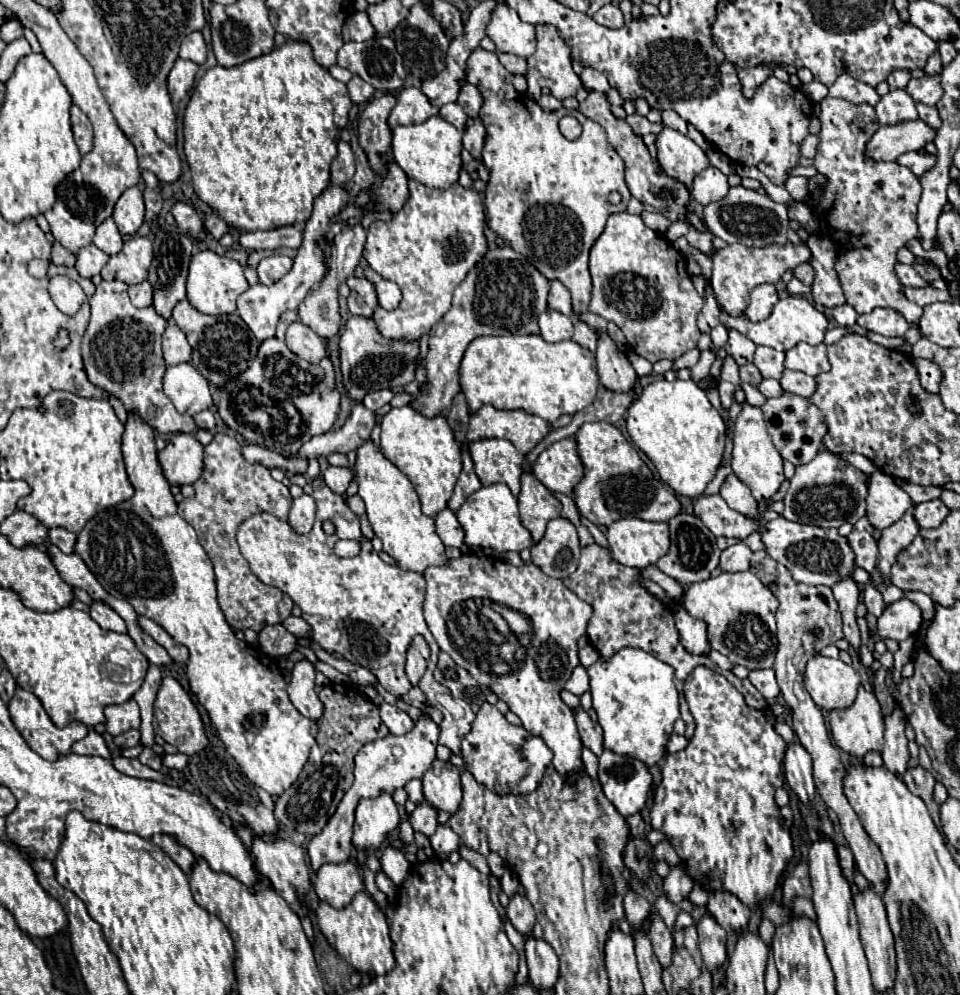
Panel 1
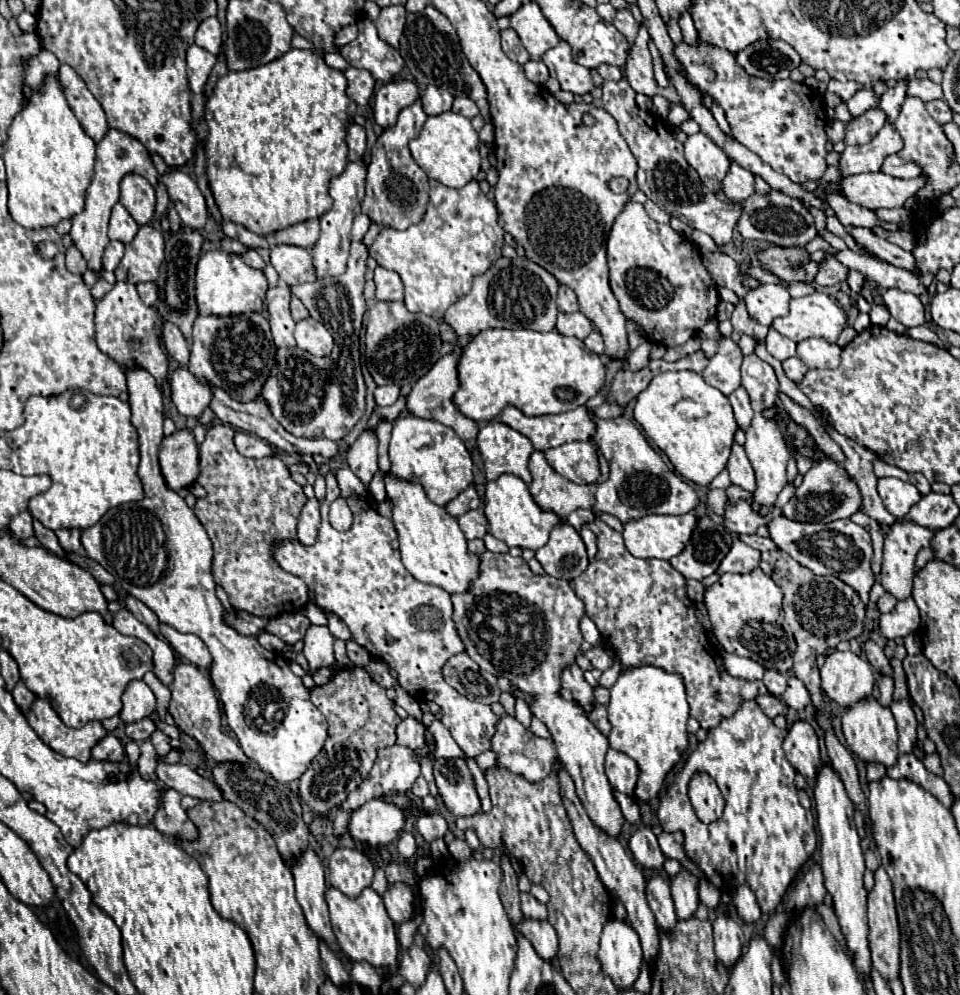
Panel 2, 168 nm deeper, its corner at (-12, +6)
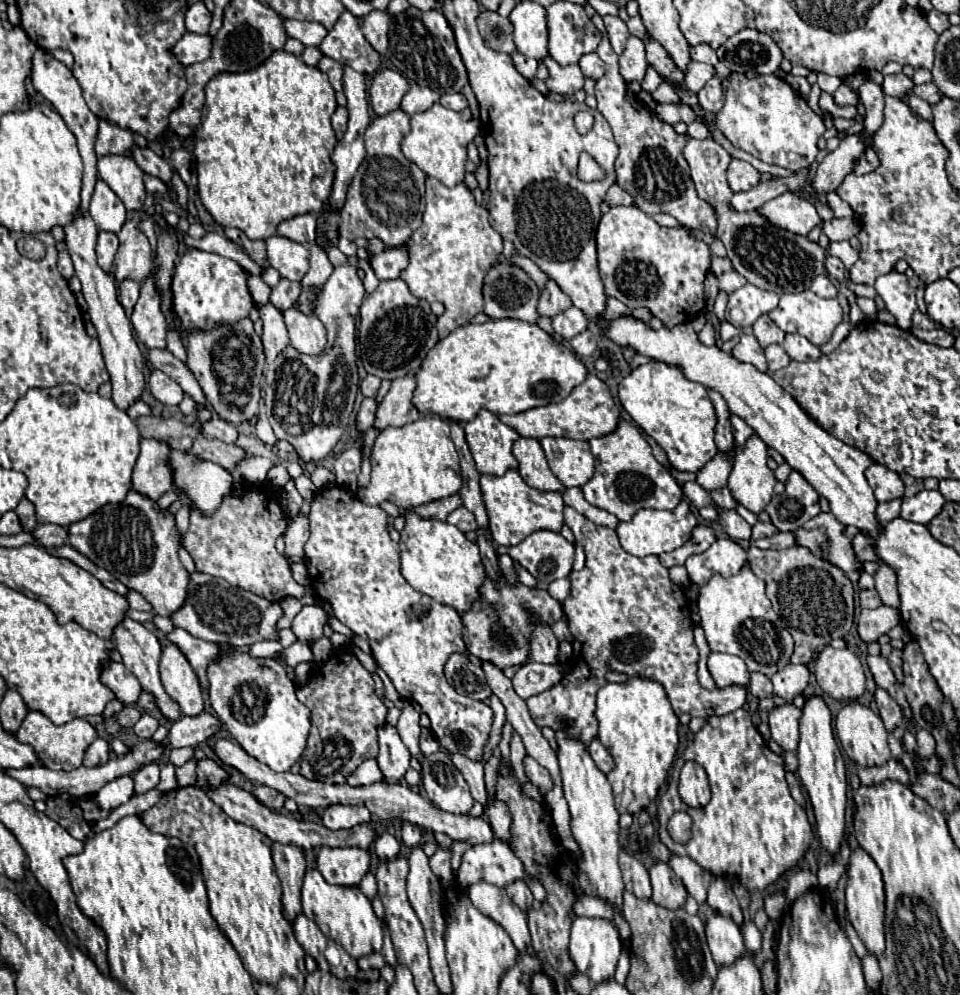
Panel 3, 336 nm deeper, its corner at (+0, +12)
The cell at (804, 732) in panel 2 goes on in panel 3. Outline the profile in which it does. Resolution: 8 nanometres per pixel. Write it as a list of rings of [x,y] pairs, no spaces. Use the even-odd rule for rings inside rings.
[[[794,704],[776,706],[770,712],[770,732],[782,752],[796,752],[798,748],[798,722],[802,712]]]

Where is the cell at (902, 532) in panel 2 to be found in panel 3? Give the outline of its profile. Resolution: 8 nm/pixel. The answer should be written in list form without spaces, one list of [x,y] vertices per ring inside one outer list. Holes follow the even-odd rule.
[[[878,562],[878,564],[880,564],[880,568],[874,574],[876,590],[886,606],[898,608],[900,598],[898,598],[898,590],[896,590],[896,582],[894,582],[894,570],[890,570],[890,566],[886,566],[886,562]]]

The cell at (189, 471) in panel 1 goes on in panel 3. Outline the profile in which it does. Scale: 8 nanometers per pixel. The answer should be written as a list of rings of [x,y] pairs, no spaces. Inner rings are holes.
[[[142,440],[140,456],[132,474],[132,488],[152,500],[174,488],[174,472],[170,470],[170,444],[162,440]]]

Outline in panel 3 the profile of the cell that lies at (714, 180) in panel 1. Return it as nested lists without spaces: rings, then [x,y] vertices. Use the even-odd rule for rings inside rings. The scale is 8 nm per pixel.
[[[734,158],[726,170],[726,180],[732,192],[742,192],[742,190],[750,190],[760,182],[760,172],[748,162]]]

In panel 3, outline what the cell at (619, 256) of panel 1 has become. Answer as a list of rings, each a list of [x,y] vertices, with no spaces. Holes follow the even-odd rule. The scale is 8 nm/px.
[[[614,206],[602,214],[596,244],[606,296],[620,300],[630,310],[648,308],[664,326],[690,322],[704,310],[704,278],[710,270],[710,248],[694,240],[682,226],[664,228],[638,206]]]

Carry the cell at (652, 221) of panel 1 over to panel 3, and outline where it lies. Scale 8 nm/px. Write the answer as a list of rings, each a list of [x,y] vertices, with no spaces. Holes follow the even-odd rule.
[[[614,184],[610,190],[608,190],[608,194],[606,194],[606,198],[604,198],[610,206],[618,206],[618,204],[622,204],[622,206],[632,206],[634,204],[634,198],[630,196],[630,194],[626,194],[618,184]]]

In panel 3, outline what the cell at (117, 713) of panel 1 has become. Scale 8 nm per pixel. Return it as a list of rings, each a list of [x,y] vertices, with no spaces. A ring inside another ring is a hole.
[[[110,662],[108,668],[102,672],[100,680],[126,706],[136,704],[136,700],[138,700],[138,696],[142,692],[142,686],[140,686],[138,678],[134,678],[134,674],[130,674],[130,670],[124,664],[118,664],[118,662]]]

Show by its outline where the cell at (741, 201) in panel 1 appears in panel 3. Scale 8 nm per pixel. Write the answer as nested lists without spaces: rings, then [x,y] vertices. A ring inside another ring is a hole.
[[[780,194],[778,198],[772,198],[764,206],[758,208],[758,212],[772,224],[782,230],[806,236],[814,226],[822,224],[816,208],[806,202],[804,198],[798,198],[796,194]]]

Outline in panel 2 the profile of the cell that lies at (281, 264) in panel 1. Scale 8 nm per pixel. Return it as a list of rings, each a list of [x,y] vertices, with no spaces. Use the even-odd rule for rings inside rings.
[[[274,246],[270,248],[270,260],[280,278],[288,284],[304,284],[316,280],[316,270],[312,264],[312,256],[306,248],[298,246]]]

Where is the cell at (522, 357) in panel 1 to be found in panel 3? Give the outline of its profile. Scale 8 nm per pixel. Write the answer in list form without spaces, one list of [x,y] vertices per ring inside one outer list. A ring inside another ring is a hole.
[[[488,320],[484,324],[464,324],[442,338],[426,356],[418,370],[418,386],[414,390],[414,406],[424,414],[438,414],[448,420],[470,422],[484,408],[494,414],[518,414],[530,408],[560,402],[570,396],[572,388],[588,376],[584,362],[574,354],[568,342],[558,342],[538,324],[522,320]]]

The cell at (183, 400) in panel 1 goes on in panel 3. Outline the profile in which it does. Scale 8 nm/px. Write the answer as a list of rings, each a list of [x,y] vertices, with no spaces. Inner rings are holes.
[[[154,370],[150,374],[150,390],[156,400],[160,400],[162,404],[168,404],[168,406],[178,406],[184,398],[182,388],[160,370]]]

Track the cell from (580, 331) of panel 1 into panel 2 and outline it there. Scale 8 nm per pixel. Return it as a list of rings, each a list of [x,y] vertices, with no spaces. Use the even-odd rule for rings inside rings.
[[[592,330],[592,332],[588,334],[588,338],[584,340],[584,344],[586,344],[586,348],[588,348],[590,352],[594,352],[594,354],[598,354],[598,356],[604,354],[604,342],[602,342],[602,336],[600,336],[598,330]]]

